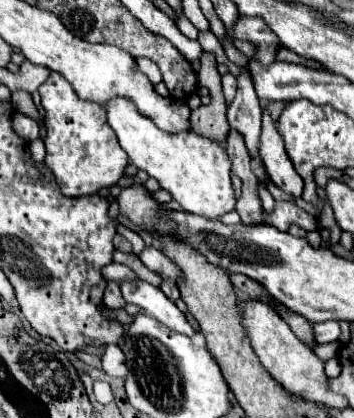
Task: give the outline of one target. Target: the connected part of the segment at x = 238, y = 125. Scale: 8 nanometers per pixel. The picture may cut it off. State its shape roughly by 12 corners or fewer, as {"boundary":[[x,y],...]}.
{"boundary":[[241,67],[237,95],[227,109],[231,129],[245,137],[257,157],[261,105]]}

